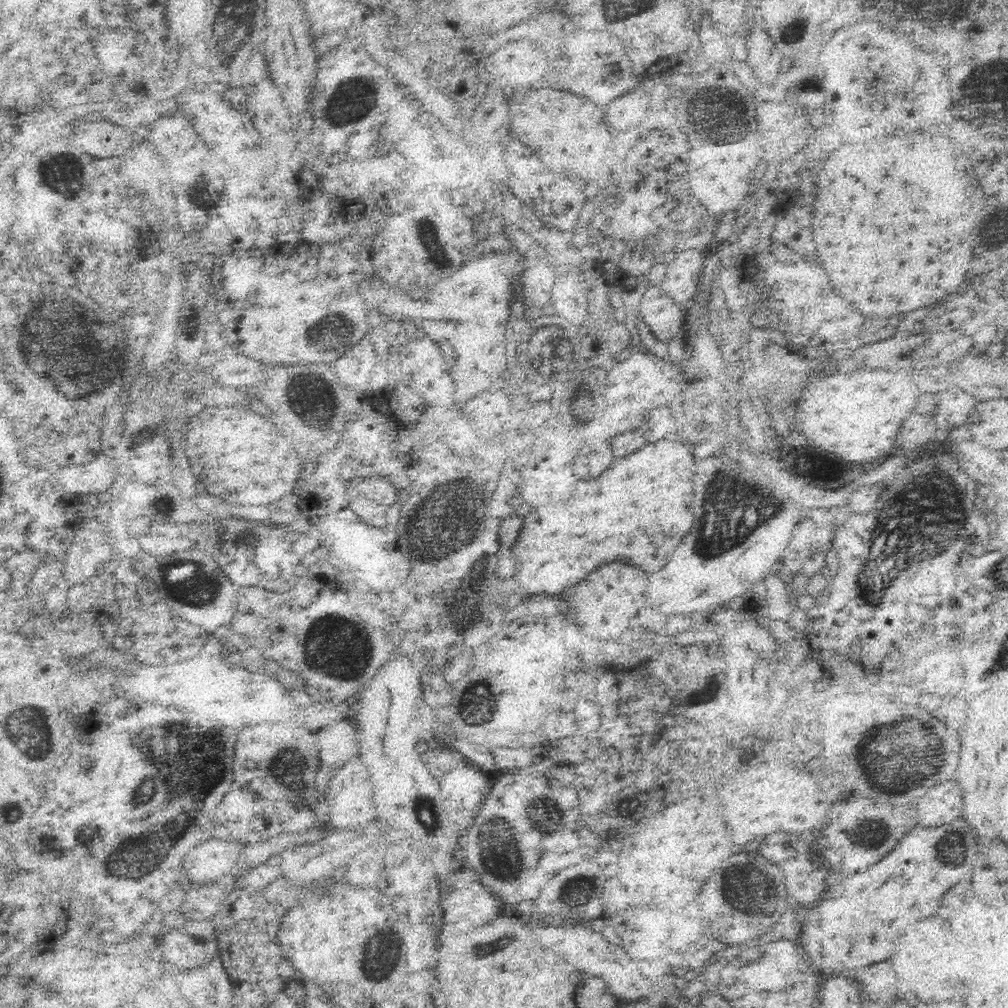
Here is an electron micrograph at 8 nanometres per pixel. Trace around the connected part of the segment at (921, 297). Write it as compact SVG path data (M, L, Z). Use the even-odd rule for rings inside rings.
M912 132L912 134L906 134L906 136L902 136L902 134L898 134L898 136L884 136L884 138L880 138L880 140L874 140L874 142L858 142L858 144L848 144L848 146L838 146L826 160L824 160L824 164L822 164L822 170L818 172L818 186L816 186L816 202L814 202L814 230L815 230L815 248L816 248L816 260L818 262L822 262L822 260L818 260L818 256L822 256L824 258L824 264L826 264L826 272L830 274L830 278L836 282L836 288L842 292L842 294L846 294L855 309L858 309L862 312L870 312L874 315L881 316L893 316L898 314L909 313L908 310L914 311L914 308L920 308L920 306L924 306L924 304L932 304L934 300L938 300L938 298L944 298L948 292L950 292L950 288L956 288L964 278L966 278L966 274L968 274L968 270L971 270L970 266L972 264L972 258L974 258L974 248L977 242L977 234L980 230L983 229L982 225L982 215L986 212L984 206L980 206L980 204L984 204L984 192L981 186L981 181L978 180L978 174L976 174L976 170L972 168L973 164L970 158L964 154L964 149L960 148L960 146L956 146L957 140L949 133L944 132L942 134L938 133L923 133L923 132Z

